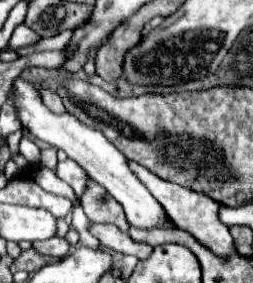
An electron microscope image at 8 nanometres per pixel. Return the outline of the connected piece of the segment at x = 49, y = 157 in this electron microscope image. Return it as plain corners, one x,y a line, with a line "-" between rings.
49,148
41,151
40,163
55,172
57,160
57,150

